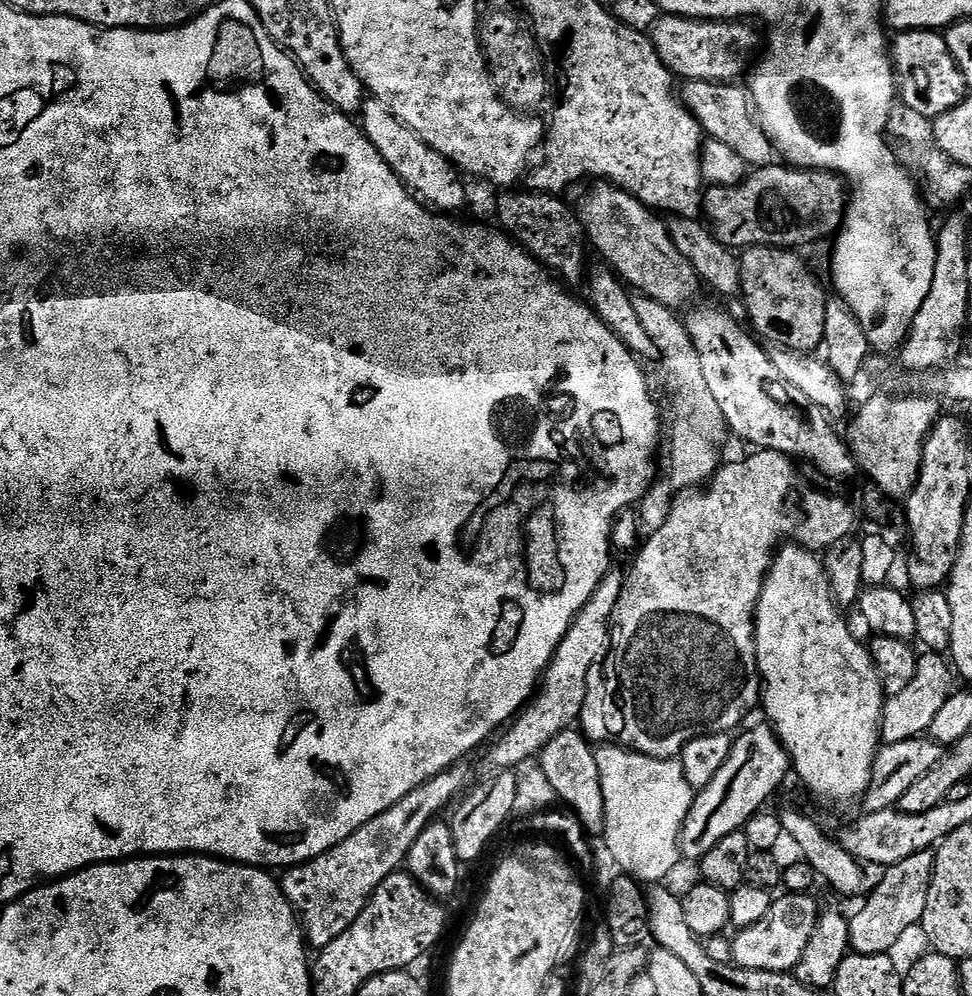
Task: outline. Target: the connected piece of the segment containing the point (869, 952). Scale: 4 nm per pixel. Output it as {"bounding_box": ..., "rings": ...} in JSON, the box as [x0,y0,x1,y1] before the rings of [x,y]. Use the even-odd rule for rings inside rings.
{"bounding_box":[849,851,932,956],"rings":[[[931,851],[915,853],[912,857],[898,862],[892,867],[885,867],[884,877],[876,884],[872,893],[867,893],[868,901],[849,919],[850,948],[857,956],[882,956],[891,953],[892,947],[924,918],[928,886],[932,881]]]}

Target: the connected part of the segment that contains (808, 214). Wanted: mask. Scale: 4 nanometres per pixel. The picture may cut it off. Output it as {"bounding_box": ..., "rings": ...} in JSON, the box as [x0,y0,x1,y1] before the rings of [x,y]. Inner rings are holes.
{"bounding_box":[703,167,846,250],"rings":[[[776,167],[757,168],[735,187],[712,186],[703,193],[703,215],[708,215],[712,235],[726,247],[743,250],[757,244],[796,246],[792,244],[810,239],[820,223],[833,230],[841,227],[846,211],[846,184],[841,177],[823,170]]]}

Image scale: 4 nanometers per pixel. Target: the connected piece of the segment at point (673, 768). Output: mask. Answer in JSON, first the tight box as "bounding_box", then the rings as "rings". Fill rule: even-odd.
{"bounding_box":[595,746,694,882],"rings":[[[600,746],[595,749],[596,761],[598,762],[598,774],[602,782],[602,798],[604,799],[604,831],[602,833],[602,843],[610,848],[610,851],[618,860],[619,866],[624,874],[627,874],[640,882],[664,882],[668,875],[676,868],[676,863],[681,863],[680,854],[680,831],[684,828],[686,818],[692,809],[694,799],[694,789],[690,782],[686,782],[686,774],[682,770],[679,759],[659,760],[653,756],[644,756],[640,752],[633,752],[627,748],[619,746]]]}

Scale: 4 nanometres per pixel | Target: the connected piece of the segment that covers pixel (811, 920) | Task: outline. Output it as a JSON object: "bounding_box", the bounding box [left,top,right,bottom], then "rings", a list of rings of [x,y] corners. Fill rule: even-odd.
{"bounding_box":[732,892,822,973],"rings":[[[793,892],[791,894],[777,895],[773,899],[770,910],[758,922],[749,928],[739,929],[732,940],[732,959],[738,968],[749,968],[750,970],[766,970],[767,972],[791,973],[798,966],[802,954],[806,954],[806,946],[816,929],[816,922],[822,915],[822,908],[816,905],[812,894]]]}

